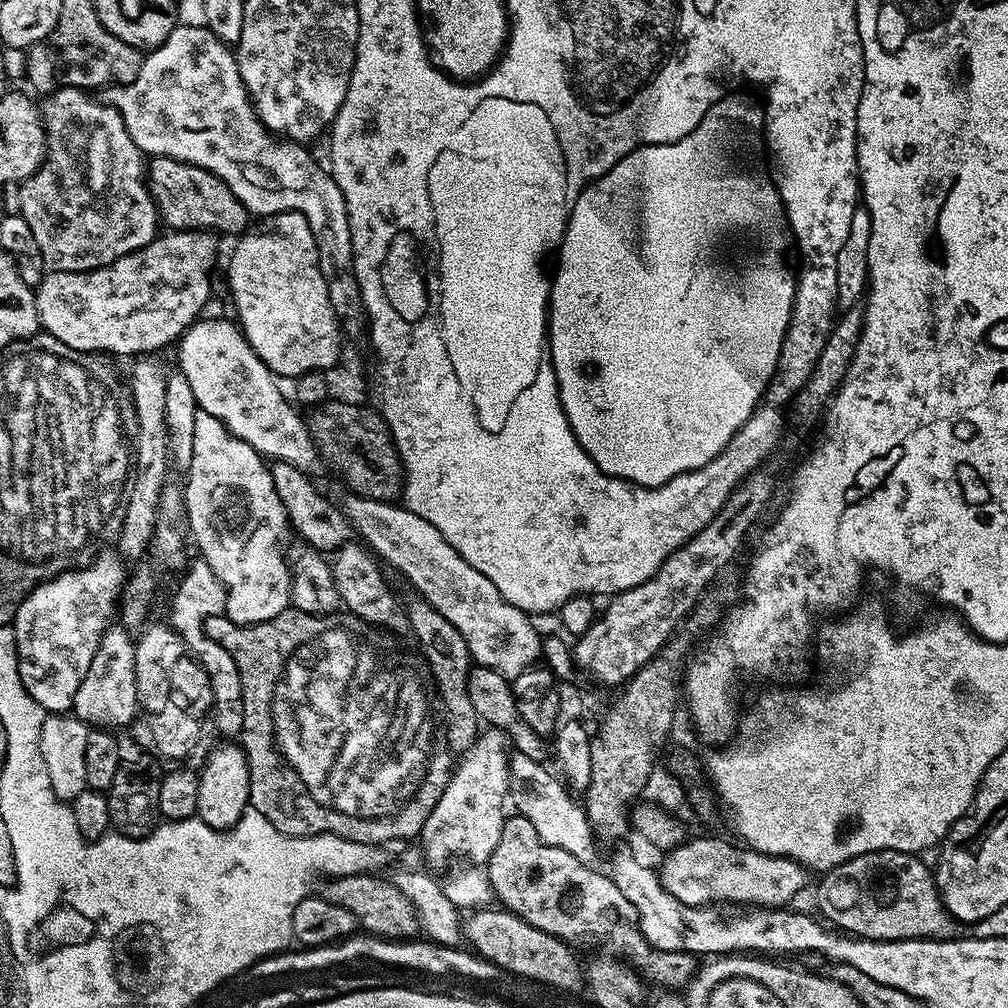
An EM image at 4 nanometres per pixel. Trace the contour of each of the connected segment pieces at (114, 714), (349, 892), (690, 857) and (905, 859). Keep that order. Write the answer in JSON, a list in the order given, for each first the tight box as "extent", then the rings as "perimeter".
[{"extent":[72,627,138,730],"perimeter":[[[109,627],[100,640],[100,649],[94,654],[94,662],[90,662],[90,670],[86,670],[86,678],[82,678],[82,686],[78,686],[78,694],[72,703],[72,712],[89,726],[100,730],[117,730],[125,724],[131,725],[138,716],[136,703],[136,645],[133,637],[123,632],[123,627]]]},{"extent":[318,875,420,941],"perimeter":[[[379,875],[333,876],[321,883],[324,885],[318,888],[318,894],[326,902],[334,902],[334,906],[342,906],[342,910],[350,910],[357,925],[365,933],[388,940],[411,941],[420,932],[416,911],[410,906],[410,900],[389,879],[379,880],[376,876]]]},{"extent":[658,836,810,908],"perimeter":[[[716,836],[685,839],[683,844],[671,849],[665,855],[668,857],[658,864],[662,886],[670,894],[674,894],[678,902],[689,904],[691,908],[712,906],[717,903],[715,900],[729,900],[732,904],[740,904],[736,906],[783,908],[791,905],[796,892],[807,886],[810,872],[799,860],[791,860],[789,856],[772,856],[767,852],[736,844],[719,840]]]},{"extent":[816,850,957,940],"perimeter":[[[894,850],[868,851],[861,856],[841,859],[837,868],[819,877],[820,885],[816,888],[816,904],[821,912],[819,915],[829,925],[853,936],[865,936],[867,940],[953,939],[957,935],[957,921],[952,919],[942,902],[933,869],[927,868],[920,859],[919,855]]]}]

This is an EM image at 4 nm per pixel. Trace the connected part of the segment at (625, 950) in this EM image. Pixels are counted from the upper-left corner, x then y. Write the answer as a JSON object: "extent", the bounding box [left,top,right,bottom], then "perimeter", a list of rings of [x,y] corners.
{"extent":[503,853,697,990],"perimeter":[[[565,853],[558,862],[558,872],[535,885],[534,894],[516,893],[508,890],[503,903],[507,911],[521,916],[530,926],[538,926],[546,934],[563,940],[569,946],[576,944],[601,944],[601,949],[627,962],[637,969],[649,985],[660,984],[664,990],[680,990],[696,974],[697,957],[690,952],[667,952],[651,948],[638,924],[638,914],[630,906],[630,898],[618,890],[611,875],[596,871],[578,862],[574,854]]]}

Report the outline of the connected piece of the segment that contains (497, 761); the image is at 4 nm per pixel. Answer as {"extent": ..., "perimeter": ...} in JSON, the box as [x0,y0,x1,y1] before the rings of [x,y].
{"extent":[418,726,509,868],"perimeter":[[[491,726],[485,727],[483,731],[477,735],[476,739],[473,740],[472,745],[468,747],[468,751],[463,753],[459,757],[460,765],[457,766],[456,769],[452,772],[452,777],[448,780],[448,785],[445,786],[444,789],[440,792],[440,797],[435,798],[433,803],[433,809],[429,812],[429,816],[425,820],[425,824],[421,828],[420,835],[418,837],[419,843],[424,843],[424,856],[429,860],[430,863],[433,864],[434,867],[440,868],[443,866],[447,860],[452,860],[455,856],[465,856],[466,859],[470,860],[473,865],[476,866],[484,866],[487,865],[488,860],[491,858],[491,855],[494,854],[494,848],[498,845],[498,840],[502,833],[502,828],[504,821],[506,819],[506,812],[503,812],[504,808],[504,800],[506,804],[506,797],[509,795],[508,790],[508,758],[509,753],[507,751],[504,752],[504,744],[506,748],[506,736],[505,733],[501,732],[498,728],[493,728]]]}

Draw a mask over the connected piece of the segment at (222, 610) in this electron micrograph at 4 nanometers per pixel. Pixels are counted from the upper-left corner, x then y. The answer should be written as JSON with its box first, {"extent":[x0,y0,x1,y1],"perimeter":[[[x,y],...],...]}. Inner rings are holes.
{"extent":[171,558,243,738],"perimeter":[[[196,558],[184,572],[180,585],[176,588],[176,597],[172,600],[171,627],[179,632],[188,651],[195,656],[197,662],[206,670],[210,678],[210,690],[212,691],[212,707],[210,717],[212,724],[224,735],[224,738],[239,737],[243,730],[243,688],[242,678],[239,676],[238,666],[235,665],[231,654],[223,649],[214,639],[204,632],[204,620],[212,615],[225,615],[228,610],[228,591],[222,586],[222,582],[210,570],[205,560]]]}

